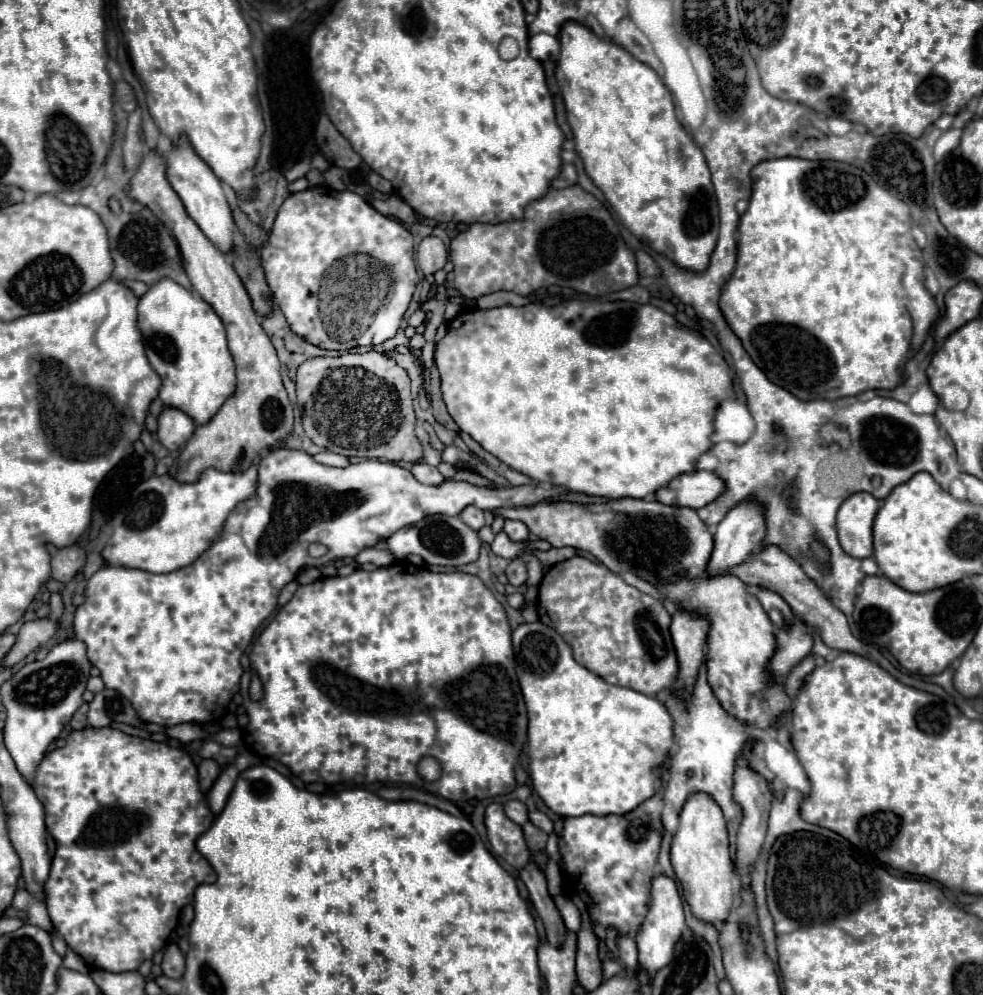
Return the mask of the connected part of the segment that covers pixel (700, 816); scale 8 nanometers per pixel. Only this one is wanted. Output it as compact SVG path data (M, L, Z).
M693 795L693 799L685 803L679 815L679 831L671 843L671 865L681 883L691 913L703 923L725 923L733 909L735 867L729 855L729 837L721 807L717 807L709 795Z

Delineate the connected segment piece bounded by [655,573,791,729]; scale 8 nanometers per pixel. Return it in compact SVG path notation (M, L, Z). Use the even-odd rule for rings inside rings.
M725 573L701 579L679 575L677 581L659 581L655 587L665 599L671 599L677 609L685 609L703 617L705 607L705 615L709 619L707 679L725 711L735 715L739 721L753 723L761 729L773 727L775 719L783 711L789 711L791 697L787 697L785 687L773 687L773 691L765 691L765 659L773 655L775 627L765 615L757 597L747 591L747 585L735 575ZM761 691L765 691L765 699L761 699Z

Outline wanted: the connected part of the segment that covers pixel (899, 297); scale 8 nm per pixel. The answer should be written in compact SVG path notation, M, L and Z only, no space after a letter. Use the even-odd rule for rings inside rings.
M783 157L761 161L751 169L751 199L747 211L739 219L739 241L737 241L737 267L733 277L727 281L719 305L721 311L741 339L745 351L751 359L765 371L765 375L785 387L789 393L799 399L836 400L846 396L855 396L867 389L895 389L901 383L901 373L907 359L921 347L931 325L939 317L935 299L923 285L923 253L911 237L911 215L909 207L901 199L889 195L879 183L875 183L859 167L839 163L839 161L807 161L797 157Z

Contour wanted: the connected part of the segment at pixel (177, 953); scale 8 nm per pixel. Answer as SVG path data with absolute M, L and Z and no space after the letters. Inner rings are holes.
M171 943L165 953L163 953L163 961L161 961L163 973L171 979L181 979L183 971L185 971L185 955L181 953L179 945Z

